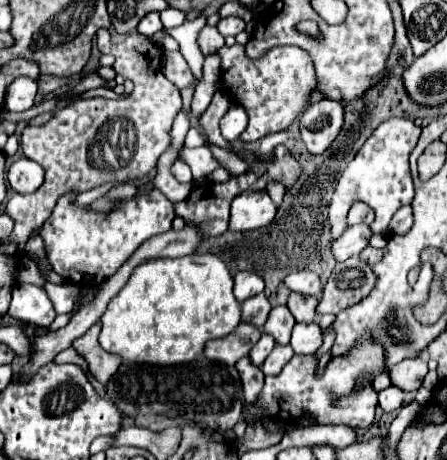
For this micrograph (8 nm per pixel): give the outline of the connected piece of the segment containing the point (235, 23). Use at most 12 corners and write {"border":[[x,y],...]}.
{"border":[[235,16],[219,20],[221,36],[237,36],[245,22]]}

